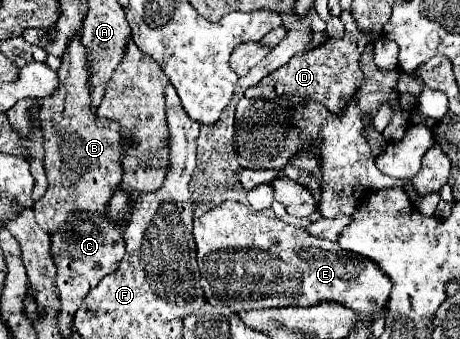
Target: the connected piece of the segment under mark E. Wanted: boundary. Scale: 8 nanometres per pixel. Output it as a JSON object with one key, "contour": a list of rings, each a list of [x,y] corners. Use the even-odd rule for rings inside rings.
{"contour":[[[226,198],[220,206],[206,210],[198,220],[194,220],[192,232],[198,250],[198,266],[202,276],[200,284],[206,300],[212,306],[226,306],[234,312],[242,312],[274,306],[308,306],[320,300],[336,300],[354,310],[378,310],[386,306],[392,290],[392,280],[386,278],[374,260],[342,250],[338,242],[314,238],[302,228],[284,224],[280,218],[256,212],[248,200],[242,204],[234,198]]]}

